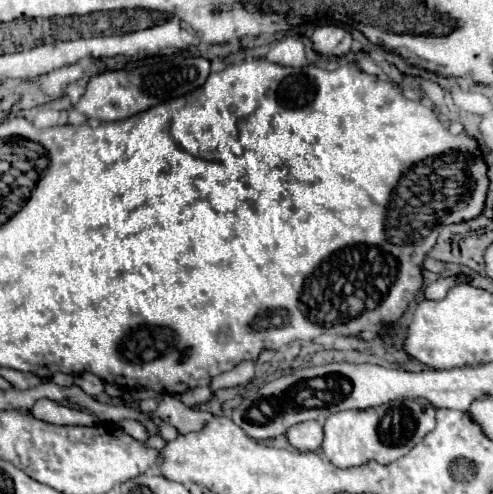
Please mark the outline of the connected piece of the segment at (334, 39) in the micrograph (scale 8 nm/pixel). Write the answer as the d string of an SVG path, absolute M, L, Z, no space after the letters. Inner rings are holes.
M320 26L312 34L314 50L326 56L342 56L352 46L352 34L340 26Z

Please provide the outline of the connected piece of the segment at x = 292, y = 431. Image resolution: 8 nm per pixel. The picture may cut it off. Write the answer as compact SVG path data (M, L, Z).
M314 420L300 422L292 428L288 428L288 432L286 432L288 442L300 452L316 452L322 444L322 436L324 436L322 424L314 422Z

